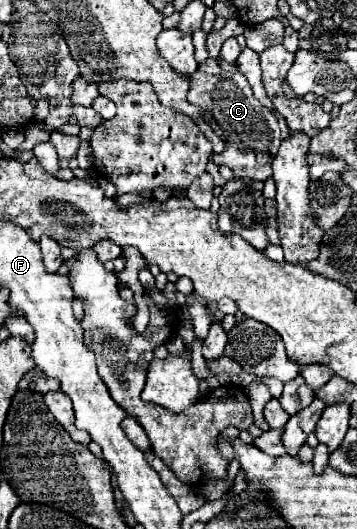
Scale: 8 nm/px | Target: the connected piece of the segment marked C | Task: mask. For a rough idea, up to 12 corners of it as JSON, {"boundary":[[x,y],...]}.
{"boundary":[[239,72],[191,74],[187,100],[225,140],[217,164],[271,178],[275,114]]}

